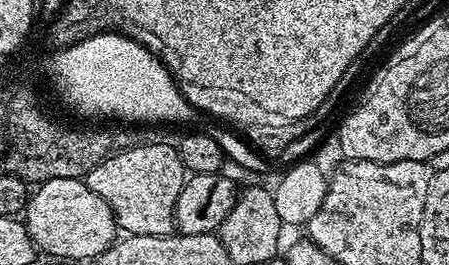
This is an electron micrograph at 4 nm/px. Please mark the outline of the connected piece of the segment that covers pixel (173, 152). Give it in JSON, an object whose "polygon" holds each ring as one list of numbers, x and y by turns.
{"polygon":[[168,141,163,144,143,144,139,148,127,148,123,152,113,154,103,164,95,164,83,181,95,196,107,200,111,212,115,216,118,227,125,234,146,234,147,236,170,235,174,233,175,204,179,200,179,192,183,192,187,171,181,163,181,155,177,153,176,145]]}

